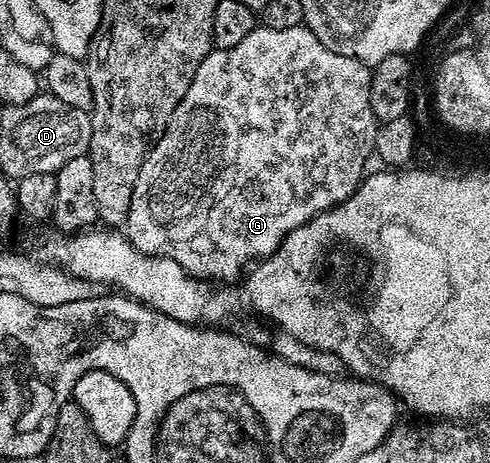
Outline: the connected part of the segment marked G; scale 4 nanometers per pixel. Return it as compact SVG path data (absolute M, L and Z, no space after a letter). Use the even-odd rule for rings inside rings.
M305 24L298 27L289 27L287 31L274 31L273 29L257 27L250 31L250 35L246 35L246 39L242 39L242 43L238 43L238 47L230 47L229 49L213 48L212 52L208 54L208 58L198 67L198 71L190 83L190 91L186 91L182 103L178 103L178 107L173 111L166 131L156 140L156 144L149 149L148 157L142 163L142 171L138 171L138 183L134 183L134 199L130 199L130 215L126 226L126 236L131 241L132 246L138 251L150 254L151 257L168 257L174 263L181 265L187 271L188 276L198 277L209 283L232 281L236 276L239 278L253 263L263 261L265 257L270 256L284 242L286 235L290 235L290 231L302 227L302 223L314 219L318 214L324 213L328 209L333 209L336 205L341 205L354 190L360 187L361 181L365 180L364 164L366 163L366 157L375 150L376 130L378 128L376 116L370 107L371 78L372 69L369 66L363 65L358 59L350 59L346 55L338 55L338 51L330 51L330 47L323 45L318 39L318 35L311 33Z

